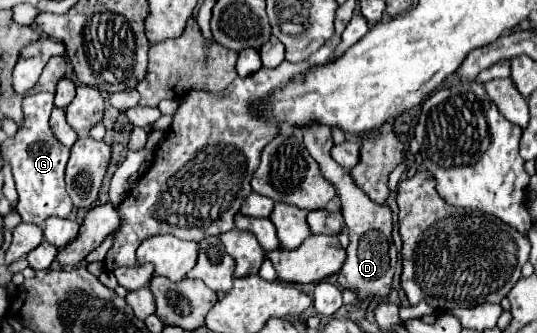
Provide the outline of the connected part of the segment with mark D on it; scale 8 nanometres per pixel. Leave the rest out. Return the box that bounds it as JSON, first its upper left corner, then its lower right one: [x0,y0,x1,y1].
[294,128,396,302]

